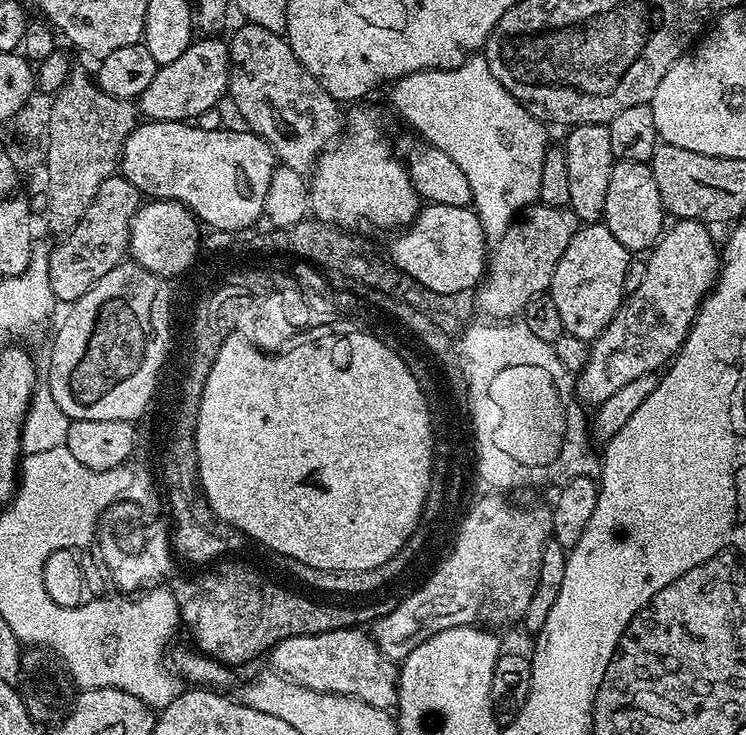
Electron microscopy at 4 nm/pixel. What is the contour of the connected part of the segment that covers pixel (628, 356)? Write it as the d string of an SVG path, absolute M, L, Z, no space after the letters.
M676 220L673 225L651 249L642 286L625 299L606 330L591 341L590 362L574 380L574 395L581 405L599 406L634 378L659 373L684 345L704 299L715 286L722 256L708 233L709 225L699 220Z

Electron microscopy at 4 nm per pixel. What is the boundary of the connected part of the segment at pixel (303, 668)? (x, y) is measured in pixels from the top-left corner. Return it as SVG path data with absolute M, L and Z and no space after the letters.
M353 626L286 638L272 647L271 667L303 688L333 692L336 696L353 696L370 706L395 709L396 691L400 689L397 665L393 657L379 648L375 639L371 635L368 637L364 631L363 627Z

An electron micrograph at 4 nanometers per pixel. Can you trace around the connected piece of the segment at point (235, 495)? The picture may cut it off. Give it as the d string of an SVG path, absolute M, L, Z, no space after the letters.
M228 335L214 358L197 412L198 481L217 520L243 532L249 541L265 544L277 557L297 559L320 571L374 570L406 546L407 539L420 524L430 490L432 473L428 470L428 448L432 448L432 440L428 440L428 412L424 412L424 400L420 400L420 392L416 392L412 376L408 376L404 364L400 364L384 344L376 344L369 336L330 338L324 340L324 344L296 348L296 352L280 360L267 352L248 348L244 340Z

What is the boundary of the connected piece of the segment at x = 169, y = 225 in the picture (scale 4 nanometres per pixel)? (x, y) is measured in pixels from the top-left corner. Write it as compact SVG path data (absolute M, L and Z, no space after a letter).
M153 200L141 203L132 219L128 252L135 263L151 272L176 272L189 264L194 250L201 250L202 225L195 214L177 200Z

